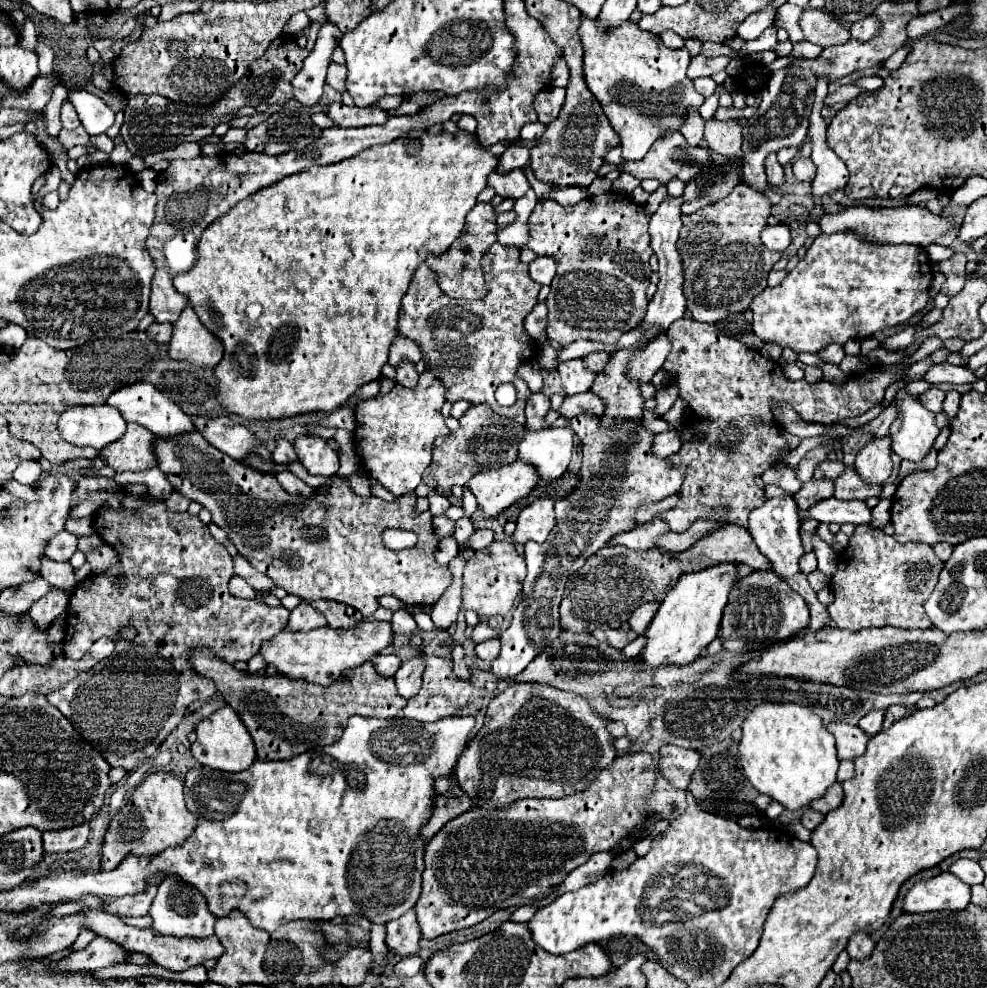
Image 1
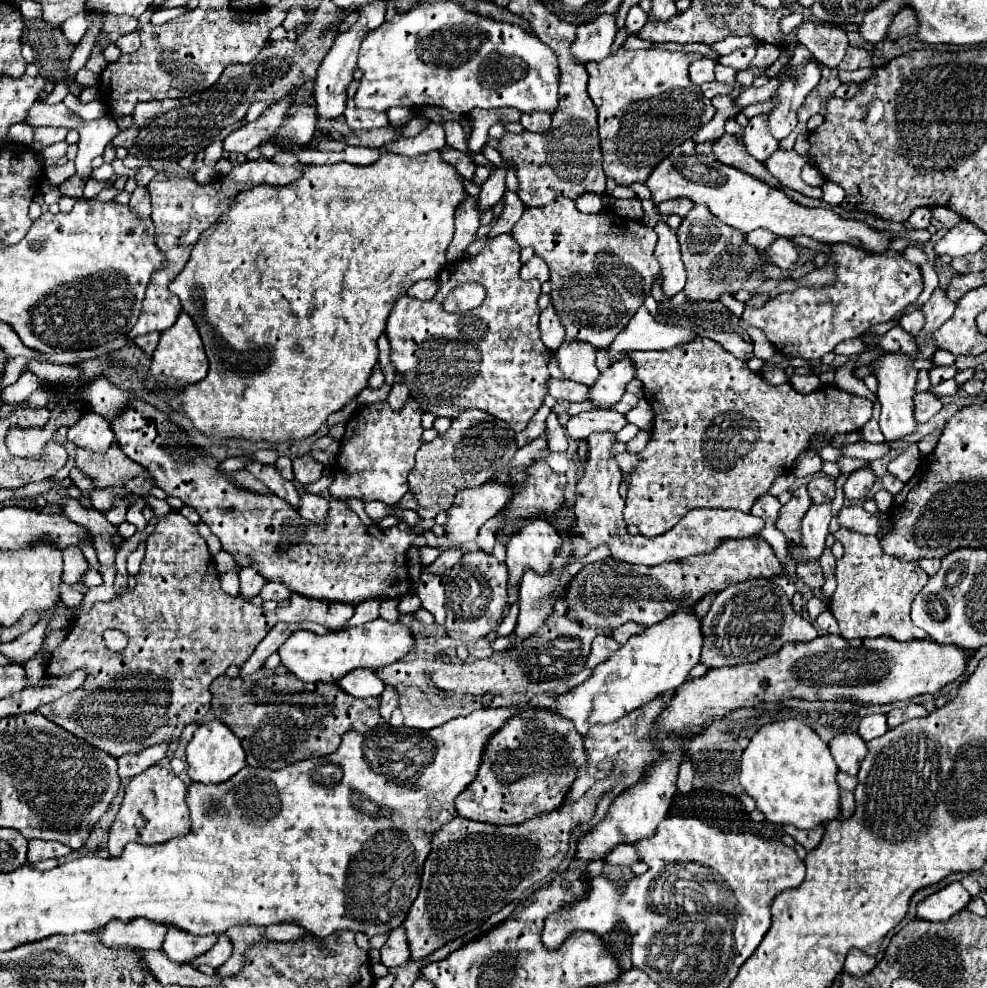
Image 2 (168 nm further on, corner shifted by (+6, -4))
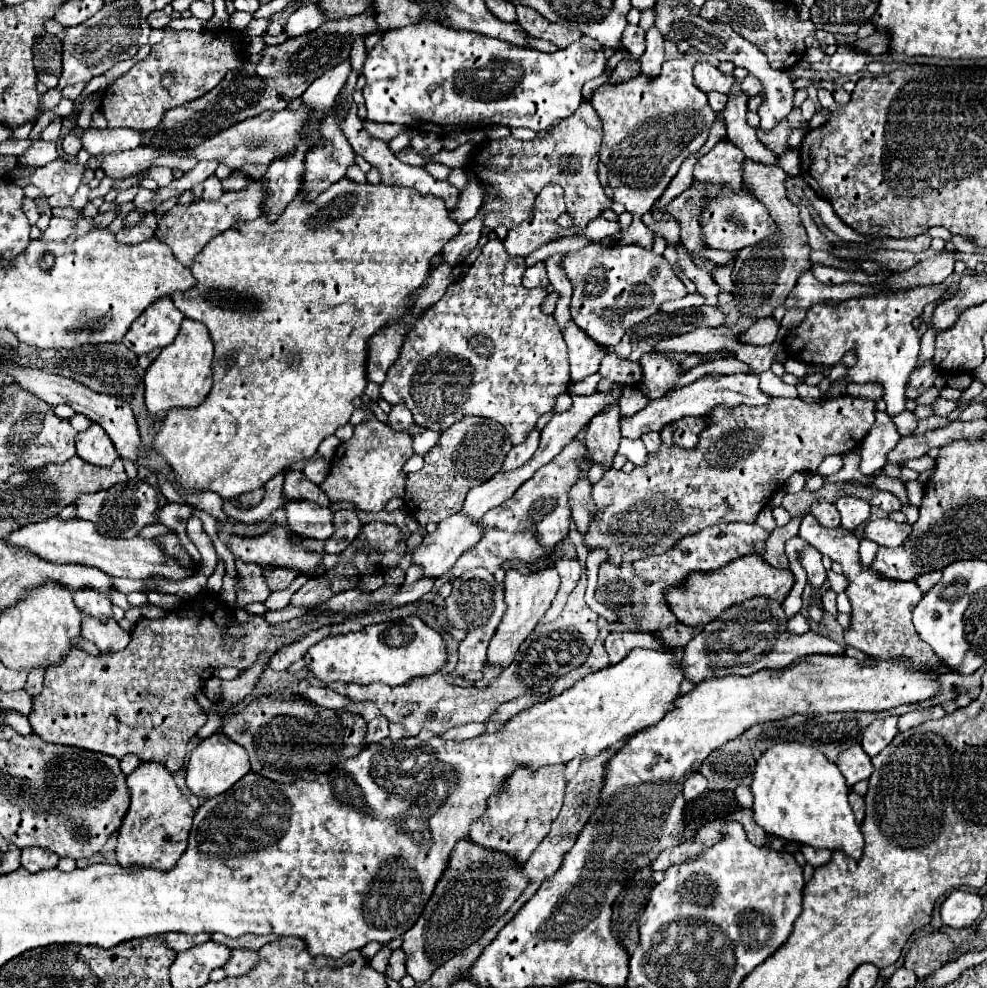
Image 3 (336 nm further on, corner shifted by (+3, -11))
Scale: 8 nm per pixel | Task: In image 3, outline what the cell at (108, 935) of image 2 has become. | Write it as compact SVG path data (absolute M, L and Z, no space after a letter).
M167 933L167 943L171 945L171 949L175 949L177 953L179 951L185 951L185 949L191 949L199 943L207 943L211 941L211 935L209 933L197 933L197 935L187 935L187 933Z

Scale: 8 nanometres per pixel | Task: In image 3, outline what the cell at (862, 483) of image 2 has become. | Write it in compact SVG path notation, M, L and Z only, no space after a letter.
M841 497L841 501L835 503L841 513L841 525L847 531L855 531L861 523L869 519L869 503L857 497Z

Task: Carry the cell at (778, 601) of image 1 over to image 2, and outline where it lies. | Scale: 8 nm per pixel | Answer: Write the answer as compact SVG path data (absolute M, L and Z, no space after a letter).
M766 578L746 580L718 592L708 614L702 618L702 658L710 668L756 662L778 652L786 642L810 642L818 636L812 622L794 614L790 598L780 586Z

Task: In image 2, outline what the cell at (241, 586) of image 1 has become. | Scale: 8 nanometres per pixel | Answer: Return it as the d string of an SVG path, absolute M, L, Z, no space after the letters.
M240 568L240 596L244 600L252 600L258 596L260 588L266 584L266 580L252 568Z

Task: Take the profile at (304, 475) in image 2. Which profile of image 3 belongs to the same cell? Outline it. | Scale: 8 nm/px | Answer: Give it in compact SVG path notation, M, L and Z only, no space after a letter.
M285 471L283 499L285 499L285 503L289 503L289 501L311 501L311 503L317 503L321 507L331 505L327 501L325 493L315 483L305 479L305 475L301 471Z

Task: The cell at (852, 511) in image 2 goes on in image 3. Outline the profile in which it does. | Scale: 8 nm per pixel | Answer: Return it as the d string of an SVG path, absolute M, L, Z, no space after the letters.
M877 519L865 525L865 539L875 541L883 547L897 547L909 537L911 525L909 523L895 523L891 519Z

